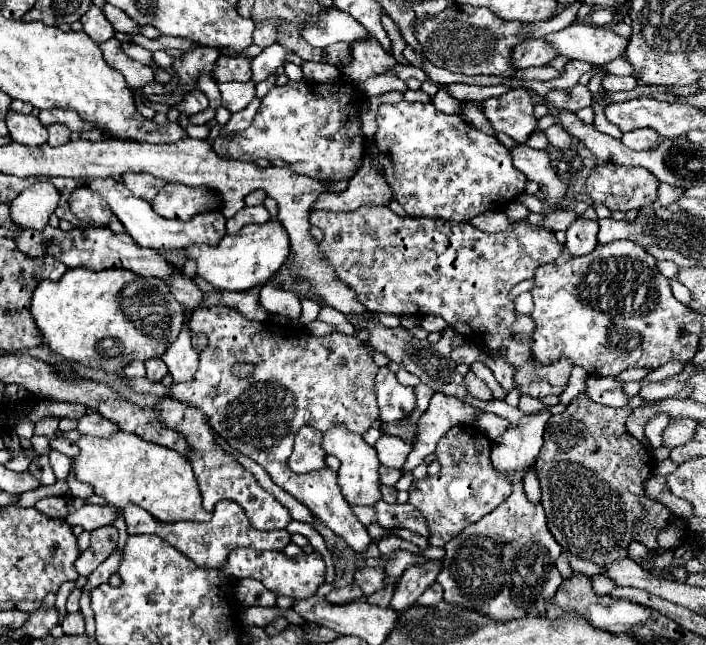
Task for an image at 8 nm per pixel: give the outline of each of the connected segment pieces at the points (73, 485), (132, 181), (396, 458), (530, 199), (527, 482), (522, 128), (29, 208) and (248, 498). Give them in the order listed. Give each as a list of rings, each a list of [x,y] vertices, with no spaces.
[[[73,472],[67,476],[67,482],[69,482],[69,490],[71,490],[71,494],[73,494],[73,496],[77,496],[77,498],[81,498],[81,500],[87,500],[87,498],[91,498],[91,496],[93,496],[91,486],[87,486],[87,484],[79,482],[79,480],[75,478],[75,474],[73,474]]]
[[[131,174],[131,176],[123,176],[123,184],[139,198],[143,200],[153,200],[157,196],[157,192],[165,186],[163,180],[155,178],[151,174]]]
[[[383,434],[377,444],[377,458],[383,466],[389,466],[389,468],[403,468],[405,464],[405,458],[407,454],[411,452],[411,444],[407,444],[405,440],[401,438],[395,438],[395,436],[387,436]]]
[[[529,194],[521,196],[521,198],[519,198],[519,202],[523,202],[531,212],[541,212],[541,214],[543,214],[543,212],[545,212],[545,208],[547,208],[543,200],[539,200],[537,196],[529,196]]]
[[[529,470],[523,478],[523,486],[525,486],[525,494],[531,502],[539,502],[541,498],[541,490],[539,490],[539,482],[537,482],[537,476],[535,476],[535,470]]]
[[[525,88],[509,90],[503,96],[483,102],[485,114],[497,132],[509,134],[515,142],[525,142],[537,130],[533,100]]]
[[[35,182],[11,202],[11,220],[17,226],[43,230],[59,202],[59,190],[51,182]]]
[[[159,398],[159,402],[153,406],[153,410],[157,410],[163,426],[167,426],[171,430],[179,430],[179,434],[187,440],[187,444],[189,444],[187,460],[195,470],[195,478],[197,478],[197,484],[199,484],[199,490],[203,496],[203,508],[207,512],[213,512],[213,506],[219,500],[233,500],[247,512],[247,518],[251,520],[251,524],[257,530],[265,530],[265,532],[283,530],[293,520],[291,512],[279,500],[275,500],[267,490],[263,490],[257,484],[255,476],[249,470],[245,470],[237,462],[235,456],[227,454],[215,442],[213,430],[209,426],[209,418],[201,410],[197,410],[197,406],[191,406],[189,402],[179,402],[175,398]]]

